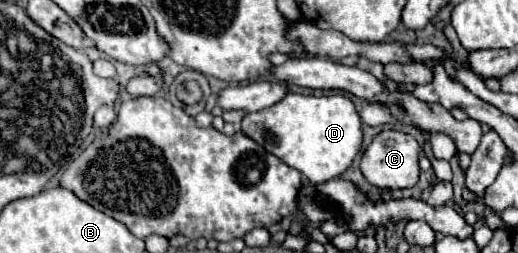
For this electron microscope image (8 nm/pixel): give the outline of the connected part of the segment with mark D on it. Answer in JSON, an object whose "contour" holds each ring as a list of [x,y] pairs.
{"contour":[[[287,93],[279,103],[267,107],[263,111],[247,113],[241,121],[241,131],[247,137],[253,137],[253,141],[257,141],[261,147],[265,147],[269,153],[273,153],[275,157],[279,157],[287,165],[299,169],[313,185],[319,185],[319,183],[325,183],[329,179],[339,177],[353,163],[355,155],[361,151],[361,141],[363,141],[359,113],[355,111],[353,101],[347,99],[345,95],[313,97],[313,95]]]}

